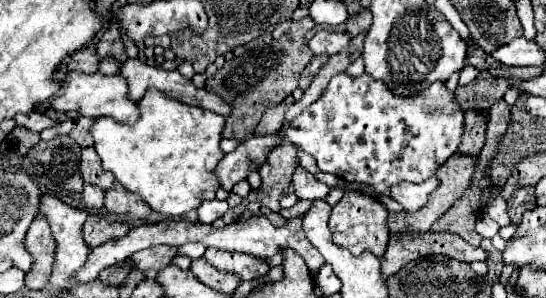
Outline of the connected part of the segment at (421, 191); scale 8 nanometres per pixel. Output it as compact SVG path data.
M428 178L426 182L412 184L412 182L400 182L396 188L392 188L392 198L404 206L406 212L416 212L422 206L426 206L428 196L438 188L436 178Z

